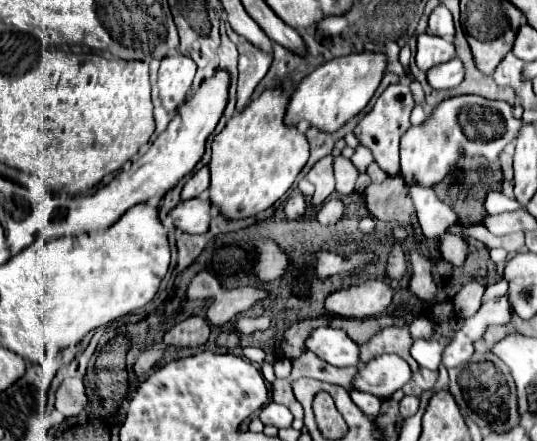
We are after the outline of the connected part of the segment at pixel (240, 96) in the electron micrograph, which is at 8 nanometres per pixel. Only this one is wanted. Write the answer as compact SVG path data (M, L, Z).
M243 43L239 49L239 83L237 83L237 109L243 109L259 81L265 77L269 65L271 65L271 55L263 55L257 47L251 43Z

